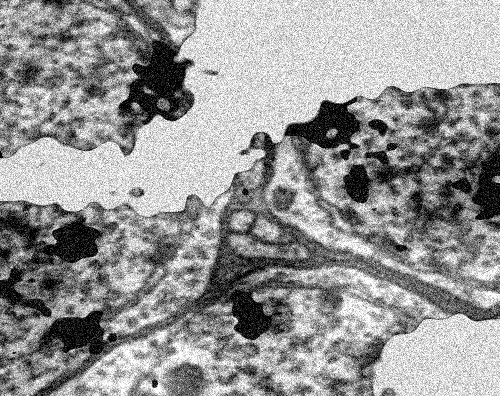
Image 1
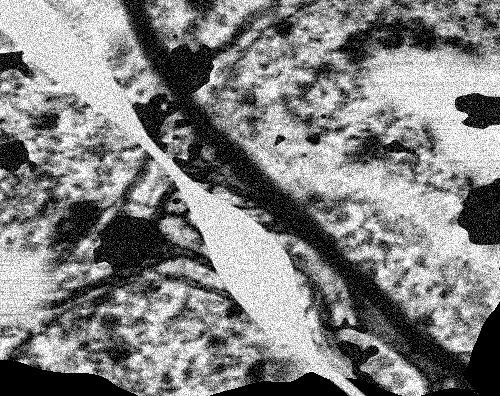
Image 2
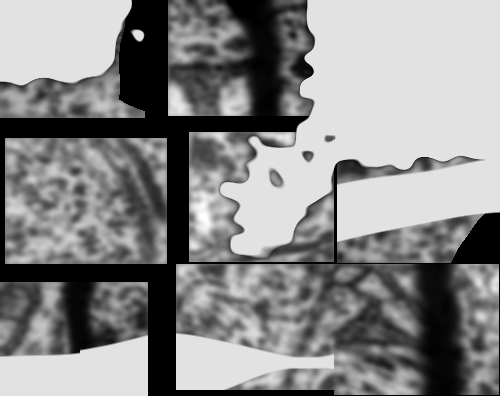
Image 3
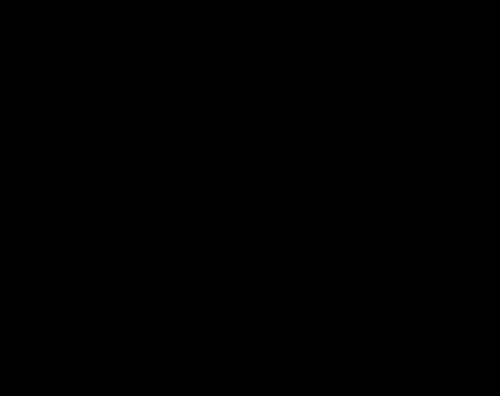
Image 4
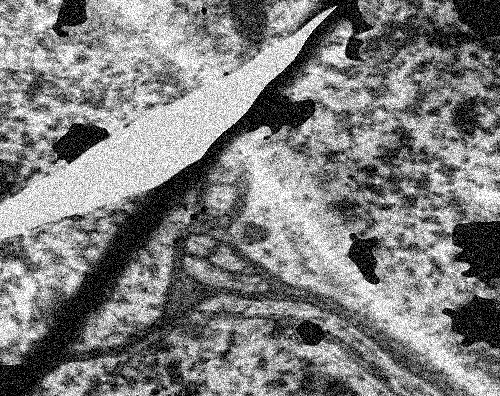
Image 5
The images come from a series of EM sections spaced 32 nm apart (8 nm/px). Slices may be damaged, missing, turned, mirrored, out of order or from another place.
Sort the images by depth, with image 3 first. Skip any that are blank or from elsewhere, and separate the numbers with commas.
3, 2, 5, 1

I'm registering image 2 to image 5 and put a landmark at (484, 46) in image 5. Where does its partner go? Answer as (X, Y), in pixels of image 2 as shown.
(469, 51)

